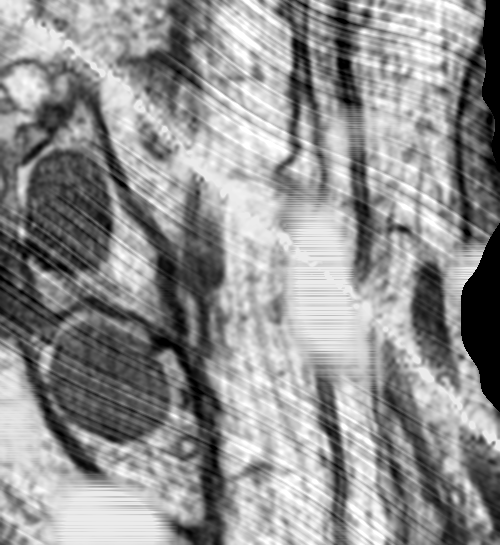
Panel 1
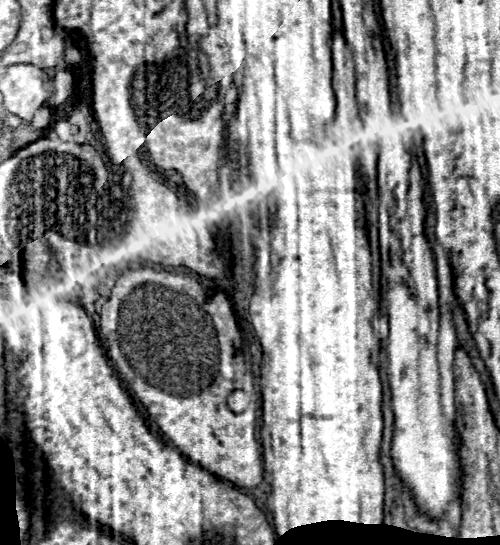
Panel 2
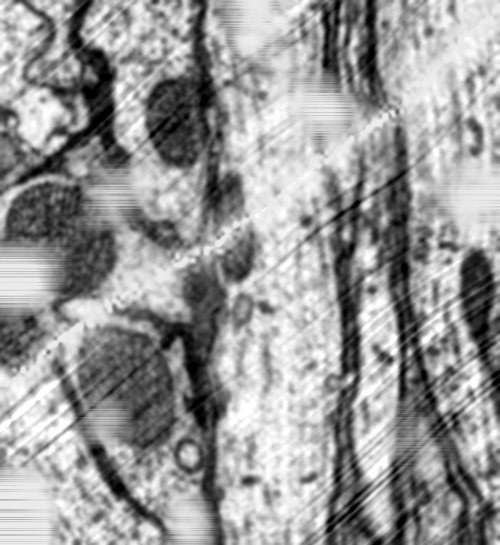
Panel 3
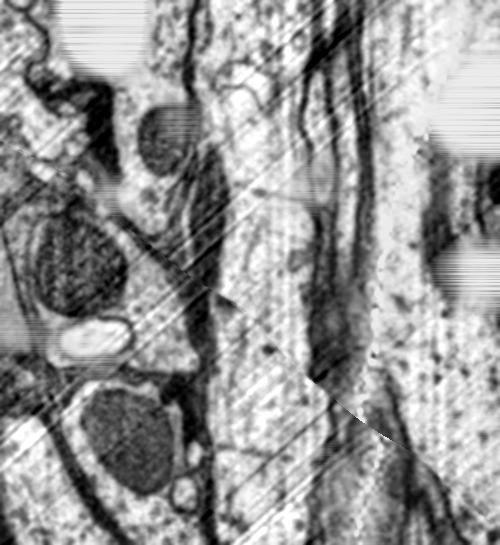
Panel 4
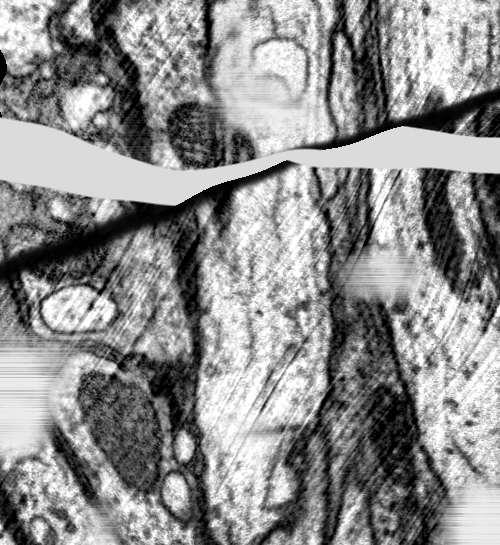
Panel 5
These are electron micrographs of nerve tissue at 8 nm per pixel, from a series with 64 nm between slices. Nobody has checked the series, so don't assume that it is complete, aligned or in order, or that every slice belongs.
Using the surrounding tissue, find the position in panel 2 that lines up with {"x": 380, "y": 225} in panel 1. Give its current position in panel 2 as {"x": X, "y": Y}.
{"x": 445, "y": 175}

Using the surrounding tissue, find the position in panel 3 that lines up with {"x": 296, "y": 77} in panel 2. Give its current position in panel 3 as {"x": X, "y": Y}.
{"x": 285, "y": 134}

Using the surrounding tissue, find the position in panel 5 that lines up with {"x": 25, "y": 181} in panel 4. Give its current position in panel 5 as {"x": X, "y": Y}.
{"x": 23, "y": 199}

